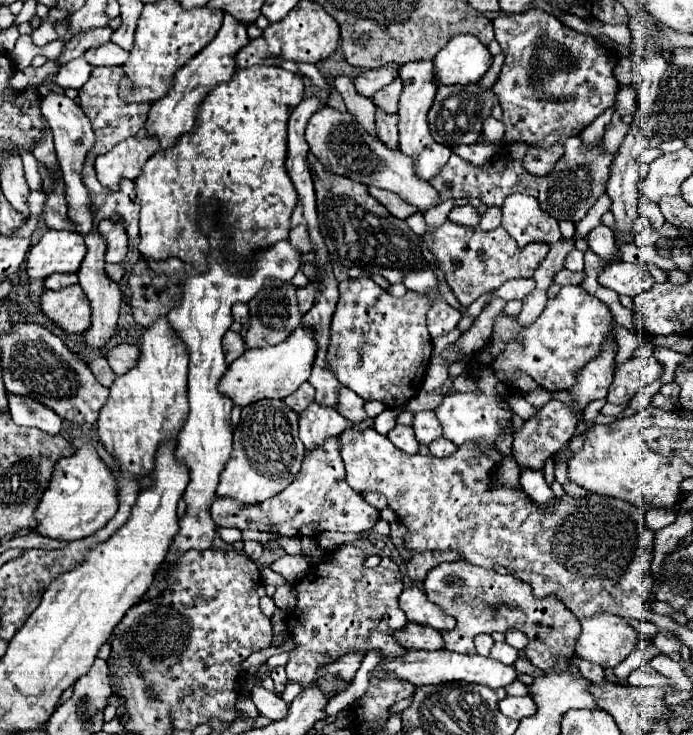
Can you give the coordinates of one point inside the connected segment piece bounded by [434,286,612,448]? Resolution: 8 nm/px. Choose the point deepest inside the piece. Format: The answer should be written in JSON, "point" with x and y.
{"point":[551,349]}

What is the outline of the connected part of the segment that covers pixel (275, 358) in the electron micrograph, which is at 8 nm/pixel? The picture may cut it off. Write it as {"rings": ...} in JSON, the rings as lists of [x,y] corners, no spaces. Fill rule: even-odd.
{"rings":[[[298,324],[284,342],[276,346],[246,350],[236,362],[230,364],[228,374],[222,378],[222,390],[238,406],[246,406],[262,398],[284,400],[290,392],[298,390],[300,384],[304,384],[310,378],[310,370],[314,366],[314,358],[318,350],[318,342],[314,340],[314,334],[316,332],[312,328]]]}

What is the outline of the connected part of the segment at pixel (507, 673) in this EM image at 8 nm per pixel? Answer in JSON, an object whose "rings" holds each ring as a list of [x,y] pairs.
{"rings":[[[406,650],[406,656],[402,656],[402,660],[394,660],[392,664],[386,664],[386,668],[382,668],[382,664],[378,664],[374,668],[372,676],[384,676],[386,672],[402,676],[402,680],[408,680],[414,686],[462,680],[462,682],[480,684],[480,686],[488,686],[488,688],[506,688],[518,678],[518,672],[516,672],[514,666],[508,666],[508,664],[498,662],[498,660],[478,656],[478,654],[476,656],[464,656],[464,654],[454,654],[454,652],[448,652],[448,650],[436,650],[436,652]]]}

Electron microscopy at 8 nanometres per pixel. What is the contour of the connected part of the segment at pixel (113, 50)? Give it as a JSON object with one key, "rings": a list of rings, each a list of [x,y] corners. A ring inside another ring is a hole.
{"rings":[[[104,44],[102,48],[92,48],[90,52],[84,54],[84,58],[92,64],[92,66],[122,66],[128,60],[128,52],[124,52],[120,46],[116,44]]]}

